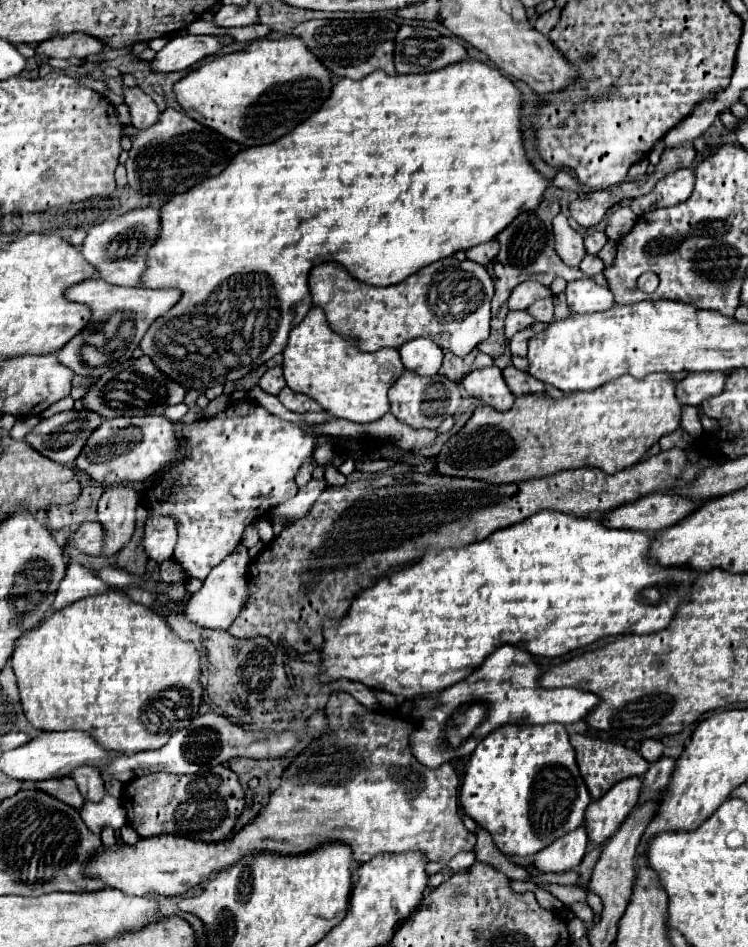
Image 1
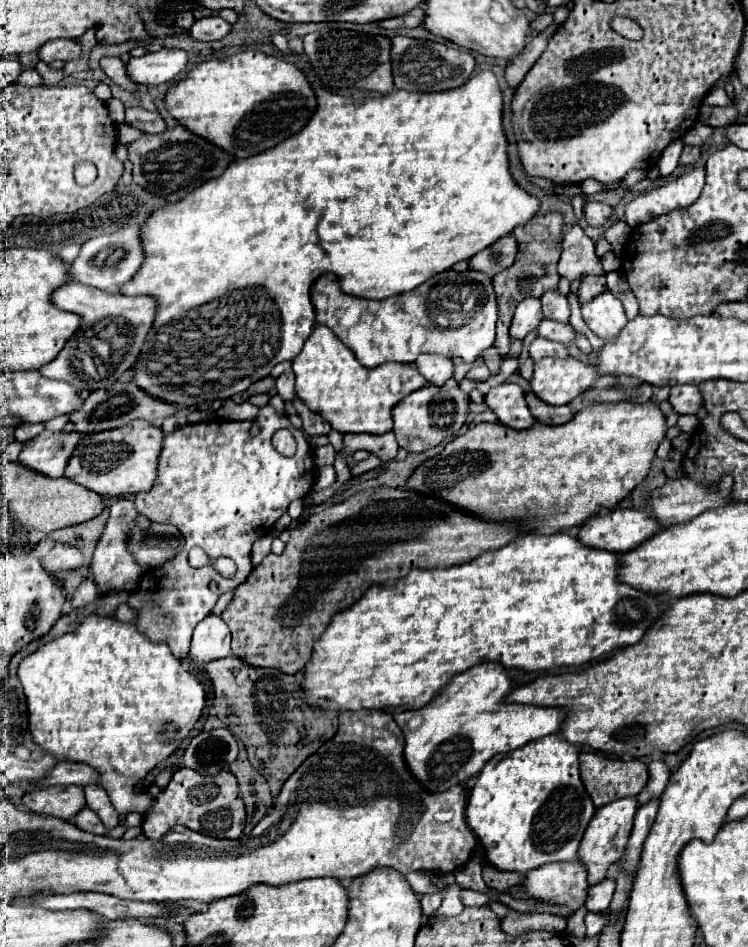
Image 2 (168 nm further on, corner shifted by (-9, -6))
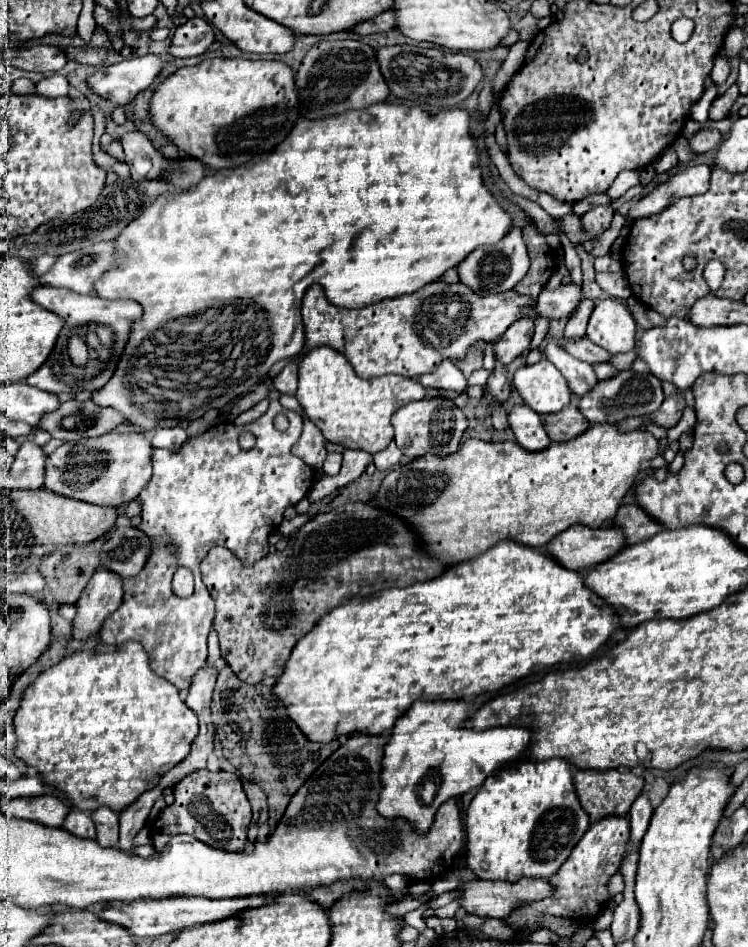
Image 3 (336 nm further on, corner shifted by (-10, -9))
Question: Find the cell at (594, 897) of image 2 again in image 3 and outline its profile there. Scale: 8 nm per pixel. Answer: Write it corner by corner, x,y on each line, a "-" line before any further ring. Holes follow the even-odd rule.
616,872
608,882
608,898
614,898
622,890
624,890
624,878
622,878
620,872

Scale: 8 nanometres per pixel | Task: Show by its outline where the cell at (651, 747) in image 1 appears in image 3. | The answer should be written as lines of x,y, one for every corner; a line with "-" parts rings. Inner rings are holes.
642,792
636,802
632,804
630,808
630,828
632,828
632,842
634,846
638,848
640,842
642,842
642,836
646,834
648,830
648,824
650,824
650,818
652,818
652,812
654,812
654,806
648,798
648,792

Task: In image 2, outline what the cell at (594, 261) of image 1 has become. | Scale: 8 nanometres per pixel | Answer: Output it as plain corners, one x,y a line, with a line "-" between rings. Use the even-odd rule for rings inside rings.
587,275
583,277
581,281
581,287
579,287
579,305
595,299
595,295
601,295
603,291
607,291
607,285
605,285
605,277
597,277
597,275

